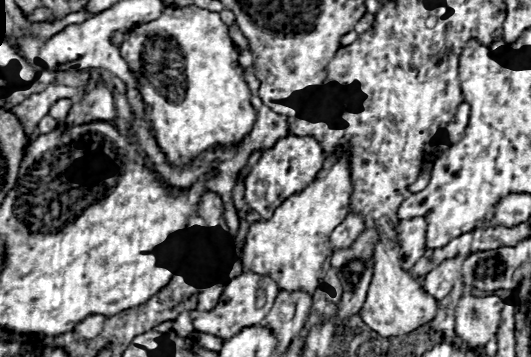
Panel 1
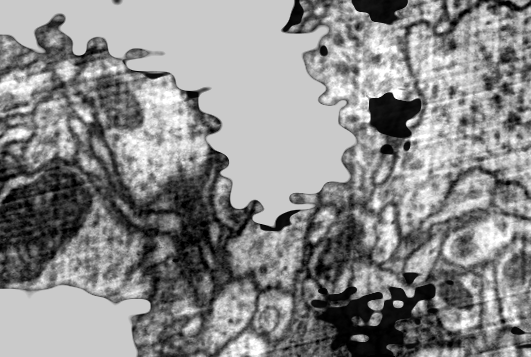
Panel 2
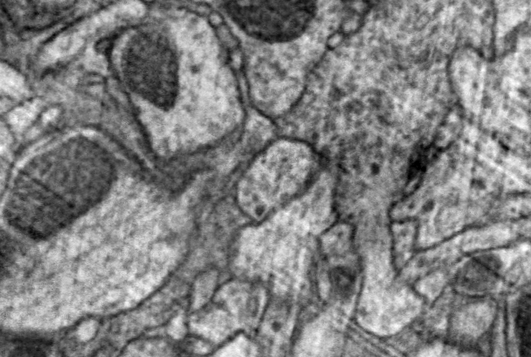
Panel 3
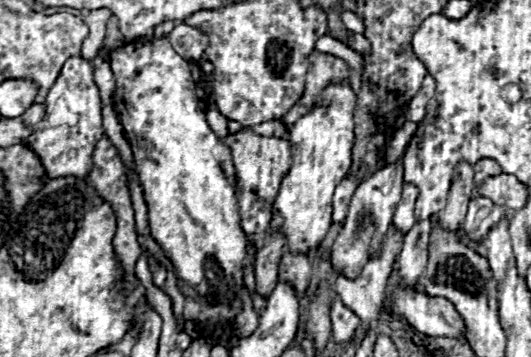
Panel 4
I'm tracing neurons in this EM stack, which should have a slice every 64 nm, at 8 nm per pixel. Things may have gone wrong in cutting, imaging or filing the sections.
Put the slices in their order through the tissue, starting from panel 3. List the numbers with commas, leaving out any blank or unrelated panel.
3, 1, 2, 4

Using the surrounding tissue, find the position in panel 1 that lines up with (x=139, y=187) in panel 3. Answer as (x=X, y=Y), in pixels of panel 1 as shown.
(x=148, y=182)

